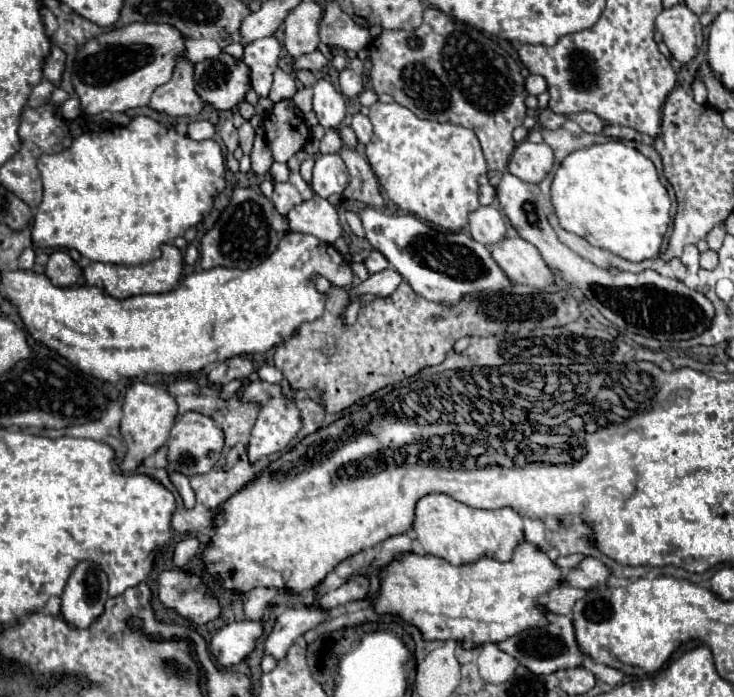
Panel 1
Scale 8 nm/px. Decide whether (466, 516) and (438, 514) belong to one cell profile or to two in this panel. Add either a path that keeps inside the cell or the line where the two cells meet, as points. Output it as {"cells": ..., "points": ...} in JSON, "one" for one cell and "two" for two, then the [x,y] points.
{"cells":"one","points":[[461,521]]}

